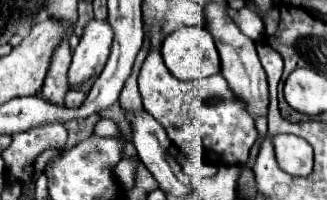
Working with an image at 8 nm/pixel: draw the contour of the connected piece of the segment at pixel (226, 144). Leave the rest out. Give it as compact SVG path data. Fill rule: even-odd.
M154 50L142 64L138 86L144 108L164 126L174 146L186 150L186 142L200 138L202 158L212 162L212 166L244 166L248 162L260 134L246 112L246 104L232 94L222 74L188 82L176 80L164 66L160 52Z

